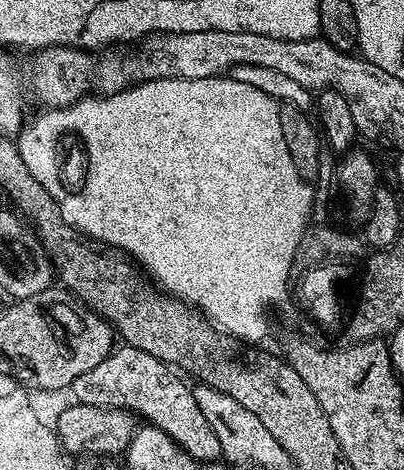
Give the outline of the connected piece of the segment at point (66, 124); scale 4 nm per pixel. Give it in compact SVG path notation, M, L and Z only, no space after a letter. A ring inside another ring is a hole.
M223 75L221 77L209 77L208 79L184 80L178 77L162 77L160 80L150 80L139 82L135 86L130 86L123 92L111 93L109 95L91 95L89 97L81 97L75 105L65 105L63 109L48 109L37 114L38 118L31 120L29 124L23 128L22 132L16 138L16 144L20 151L20 159L24 159L24 167L28 167L28 171L32 171L32 175L40 183L40 187L44 187L44 191L48 191L48 195L52 195L52 199L58 201L58 205L62 209L64 219L71 227L78 230L79 234L85 235L91 242L101 243L103 246L111 249L121 249L127 257L133 259L147 274L151 273L153 284L157 286L161 292L174 297L178 301L182 301L185 305L190 305L193 309L198 310L211 325L220 333L226 334L231 339L242 341L262 341L266 337L266 332L270 329L270 317L266 314L266 308L270 309L277 303L277 299L283 297L285 282L289 279L286 276L287 262L290 262L290 256L296 251L299 243L302 242L303 235L306 233L308 215L314 212L314 193L311 187L304 181L305 176L301 173L298 166L292 163L291 152L288 151L288 145L284 140L284 133L280 126L279 102L276 102L270 95L266 95L260 89L251 87L245 83L239 83ZM65 133L75 133L82 140L82 145L86 148L86 182L82 185L82 193L72 193L66 195L66 189L62 186L62 165L58 162L58 140Z

